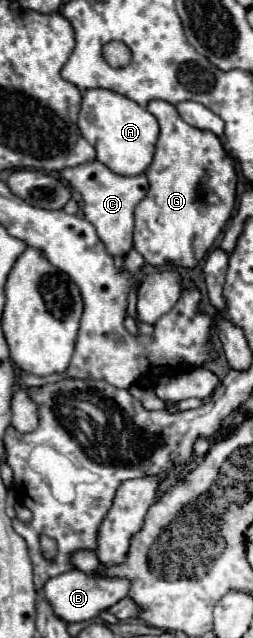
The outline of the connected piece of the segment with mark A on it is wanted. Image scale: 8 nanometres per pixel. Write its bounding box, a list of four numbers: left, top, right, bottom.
[78,88,158,174]

